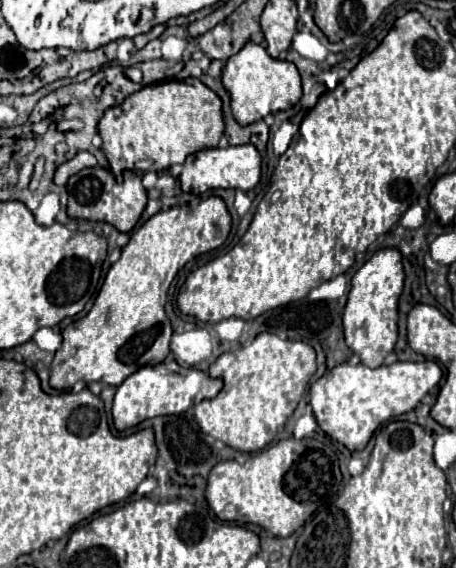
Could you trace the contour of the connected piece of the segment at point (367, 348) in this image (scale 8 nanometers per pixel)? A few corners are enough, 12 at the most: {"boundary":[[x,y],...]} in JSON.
{"boundary":[[379,249],[351,279],[345,342],[379,367],[397,341],[403,265]]}

